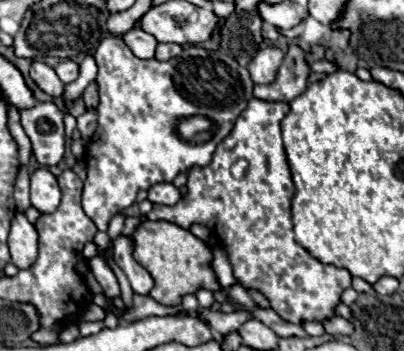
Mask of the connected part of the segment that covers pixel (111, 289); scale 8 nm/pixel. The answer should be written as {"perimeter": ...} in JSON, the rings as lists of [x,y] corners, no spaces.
{"perimeter":[[[96,255],[96,257],[92,257],[92,259],[86,259],[86,265],[88,265],[88,267],[90,267],[90,271],[94,273],[96,281],[102,285],[102,289],[104,289],[106,297],[114,299],[114,297],[118,297],[118,295],[120,295],[118,281],[116,281],[116,277],[114,277],[112,269],[108,267],[108,263],[104,261],[104,257]]]}

